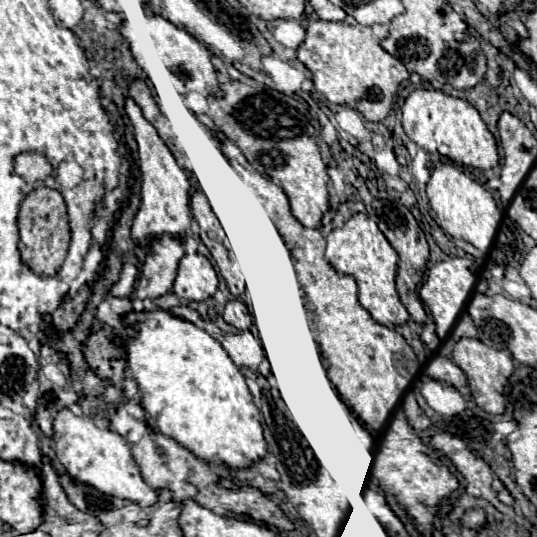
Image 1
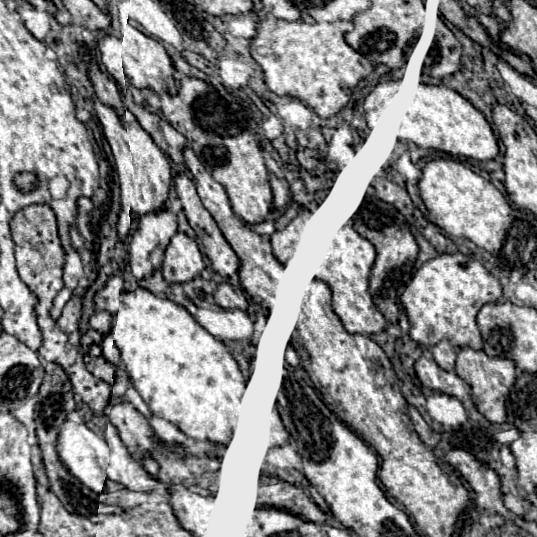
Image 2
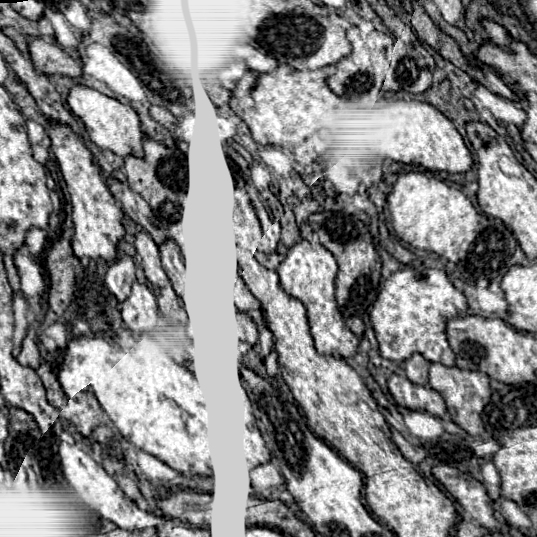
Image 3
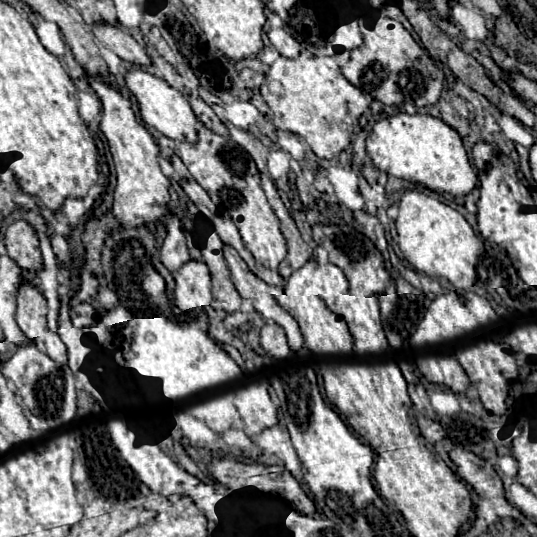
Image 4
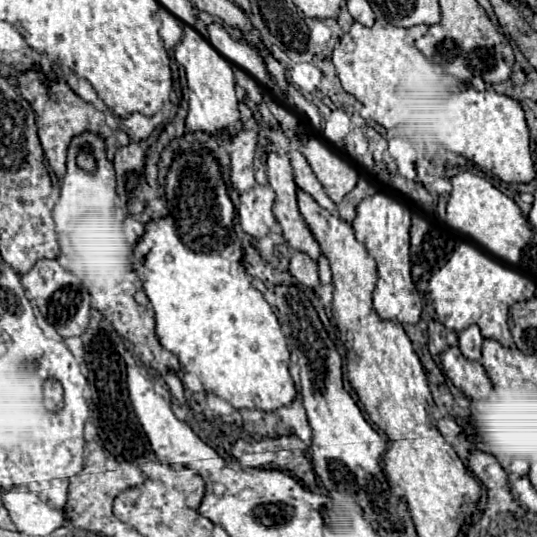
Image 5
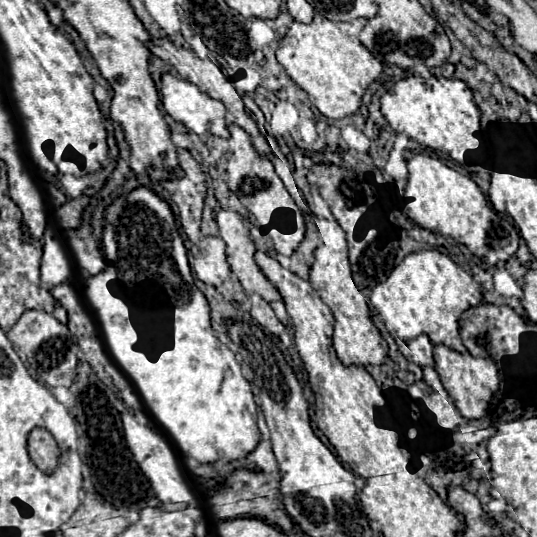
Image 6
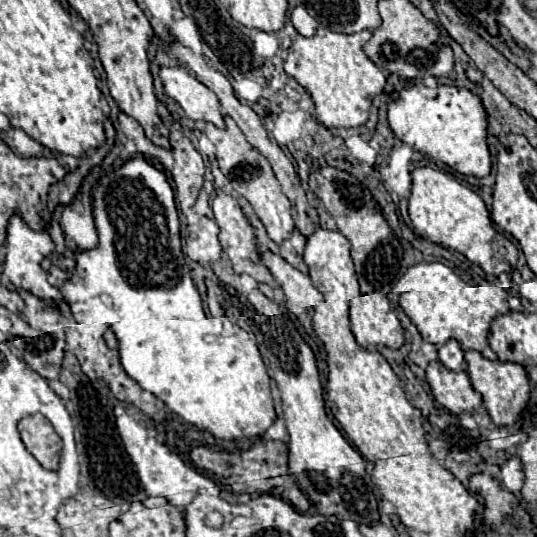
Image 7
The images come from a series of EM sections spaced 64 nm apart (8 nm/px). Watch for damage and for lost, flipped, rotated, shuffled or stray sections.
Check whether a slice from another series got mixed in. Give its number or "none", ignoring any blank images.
none

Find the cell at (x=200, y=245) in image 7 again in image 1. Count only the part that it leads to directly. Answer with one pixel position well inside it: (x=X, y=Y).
(x=197, y=279)

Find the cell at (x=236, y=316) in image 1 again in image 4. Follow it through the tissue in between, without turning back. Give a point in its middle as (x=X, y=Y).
(x=273, y=340)

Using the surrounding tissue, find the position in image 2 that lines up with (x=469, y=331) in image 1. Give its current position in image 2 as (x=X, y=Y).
(x=472, y=341)

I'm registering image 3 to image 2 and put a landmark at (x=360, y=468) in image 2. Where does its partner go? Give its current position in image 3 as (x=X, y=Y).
(x=343, y=485)

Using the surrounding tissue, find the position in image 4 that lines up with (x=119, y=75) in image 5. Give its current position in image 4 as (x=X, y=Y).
(x=43, y=156)

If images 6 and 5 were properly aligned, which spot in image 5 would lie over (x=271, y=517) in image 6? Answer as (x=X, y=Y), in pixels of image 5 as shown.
(x=298, y=471)

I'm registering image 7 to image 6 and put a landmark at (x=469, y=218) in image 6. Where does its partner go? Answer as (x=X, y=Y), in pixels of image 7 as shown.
(x=469, y=230)

